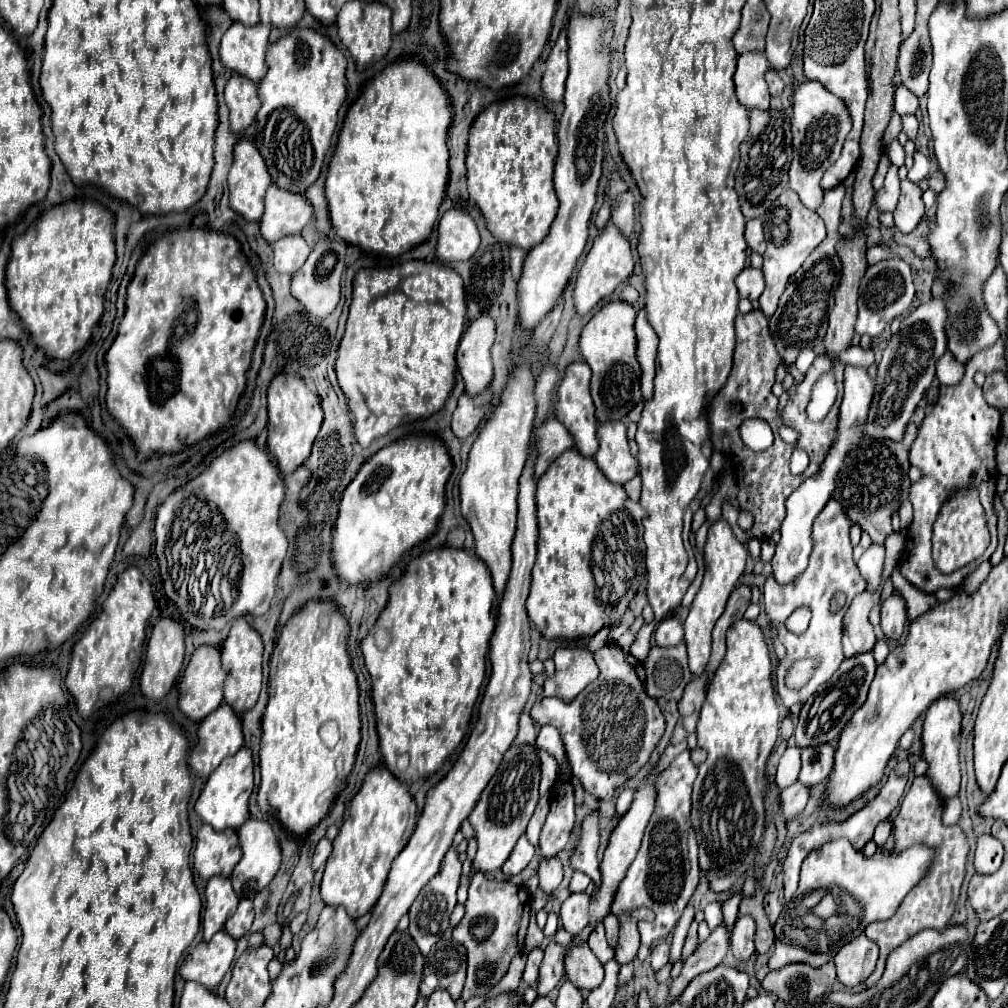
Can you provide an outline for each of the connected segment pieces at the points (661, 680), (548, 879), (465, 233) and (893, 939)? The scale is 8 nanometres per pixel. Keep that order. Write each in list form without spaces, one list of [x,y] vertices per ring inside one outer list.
[[[685,643],[677,647],[651,647],[649,657],[643,667],[647,673],[647,693],[655,699],[675,699],[683,697],[687,683],[691,681],[691,671],[687,665]]]
[[[543,857],[539,863],[539,881],[541,881],[541,889],[551,893],[559,887],[559,883],[563,881],[563,867],[559,857]]]
[[[449,209],[437,227],[437,259],[467,261],[479,247],[479,231],[467,211]]]
[[[921,775],[921,777],[915,777],[915,781],[911,783],[907,795],[901,801],[899,815],[893,819],[893,831],[891,831],[891,835],[895,839],[893,853],[899,855],[901,851],[905,851],[913,843],[925,843],[935,849],[935,861],[931,863],[925,877],[907,893],[907,897],[903,899],[903,903],[899,905],[897,913],[891,919],[869,923],[865,927],[865,935],[871,941],[875,941],[881,951],[875,971],[865,979],[867,987],[875,985],[879,981],[879,977],[883,975],[883,969],[885,969],[885,959],[895,947],[903,945],[907,939],[911,939],[913,935],[917,935],[923,929],[943,929],[949,925],[949,919],[954,913],[967,871],[969,843],[967,843],[963,829],[959,825],[951,825],[951,827],[943,825],[943,821],[941,821],[943,805],[945,803],[939,797],[939,793],[935,791],[931,779],[927,775]]]

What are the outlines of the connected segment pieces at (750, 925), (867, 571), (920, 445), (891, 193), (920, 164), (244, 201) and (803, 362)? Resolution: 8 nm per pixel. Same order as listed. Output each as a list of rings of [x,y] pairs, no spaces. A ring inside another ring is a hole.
[[[739,917],[731,933],[731,953],[739,961],[747,961],[755,953],[753,935],[755,935],[755,921],[751,917]]]
[[[871,545],[861,559],[857,561],[857,567],[867,581],[867,591],[875,591],[875,587],[881,581],[881,571],[883,571],[883,559],[885,559],[885,547],[883,545]]]
[[[997,339],[991,347],[985,347],[977,351],[967,363],[965,363],[965,375],[963,379],[953,385],[953,387],[939,387],[939,401],[931,409],[931,413],[923,419],[923,425],[919,427],[919,435],[911,447],[909,453],[909,463],[917,469],[921,469],[923,477],[911,485],[909,489],[909,501],[913,505],[913,521],[907,529],[907,545],[899,561],[899,571],[901,575],[915,585],[917,589],[925,593],[935,593],[937,589],[943,587],[955,587],[967,577],[971,571],[977,569],[977,565],[985,559],[991,557],[997,545],[997,531],[995,531],[995,513],[991,507],[991,499],[995,493],[995,479],[997,479],[997,469],[995,469],[995,445],[999,441],[999,425],[1001,425],[1001,413],[991,407],[981,389],[975,387],[973,375],[977,371],[995,371],[1007,369],[1005,361],[1005,341]],[[973,485],[981,493],[981,505],[987,513],[987,523],[991,531],[991,545],[979,557],[975,563],[969,563],[967,567],[961,567],[959,571],[953,571],[951,575],[943,575],[935,571],[935,565],[931,563],[931,525],[937,519],[937,513],[949,493],[953,493],[959,487]]]
[[[891,167],[885,177],[883,189],[875,193],[875,203],[881,211],[895,211],[897,199],[899,199],[899,177],[897,177],[897,167]]]
[[[915,151],[913,161],[915,161],[915,163],[913,163],[913,167],[909,169],[907,179],[913,181],[913,183],[919,183],[919,181],[927,179],[927,175],[929,175],[929,157],[923,155],[923,153],[919,153],[919,151]]]
[[[249,139],[235,143],[235,159],[229,171],[229,201],[231,209],[241,213],[247,221],[259,221],[263,215],[265,191],[271,185],[271,175]]]
[[[811,349],[811,351],[803,351],[803,353],[799,353],[799,359],[795,361],[795,367],[801,371],[801,373],[807,373],[809,371],[809,367],[811,367],[811,363],[815,361],[815,351]]]

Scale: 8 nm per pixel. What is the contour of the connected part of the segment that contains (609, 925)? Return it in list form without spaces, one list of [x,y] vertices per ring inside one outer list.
[[[609,915],[607,921],[603,921],[605,925],[605,933],[607,933],[607,941],[611,947],[615,947],[617,937],[619,937],[619,919],[615,915]]]

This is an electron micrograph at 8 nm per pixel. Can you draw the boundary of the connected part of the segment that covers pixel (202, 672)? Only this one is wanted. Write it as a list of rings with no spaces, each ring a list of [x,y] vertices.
[[[201,645],[193,653],[193,657],[181,677],[181,683],[179,683],[181,711],[193,721],[203,721],[211,711],[215,711],[215,707],[219,707],[223,703],[225,679],[227,679],[227,671],[223,671],[223,667],[221,667],[221,649],[213,647],[213,645]]]

